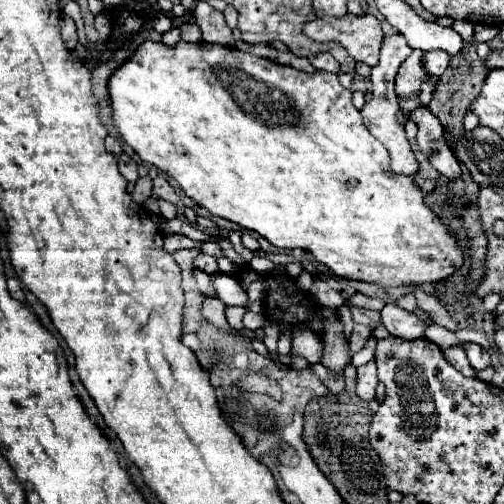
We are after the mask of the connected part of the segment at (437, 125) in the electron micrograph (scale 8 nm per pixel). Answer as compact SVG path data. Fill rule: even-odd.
M420 107L410 113L410 119L418 125L418 145L428 155L430 163L448 179L458 179L462 175L458 159L452 155L444 141L444 127L436 115L426 107Z

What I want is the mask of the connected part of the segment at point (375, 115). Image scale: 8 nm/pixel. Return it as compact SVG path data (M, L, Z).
M392 33L392 35L388 35L384 39L382 49L380 49L380 61L378 61L378 65L372 67L372 95L374 97L360 111L362 119L364 119L364 125L390 151L390 159L392 159L390 167L392 167L392 171L402 173L402 175L414 175L418 171L418 161L416 161L414 151L410 149L410 143L408 143L406 133L404 133L404 123L406 123L408 117L402 113L400 101L396 97L396 91L394 91L394 77L396 77L400 65L410 57L410 53L412 53L412 49L406 45L406 39L400 33Z

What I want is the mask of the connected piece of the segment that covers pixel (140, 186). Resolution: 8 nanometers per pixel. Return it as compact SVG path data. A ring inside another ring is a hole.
M140 177L140 179L136 181L136 187L134 187L134 193L132 193L132 199L134 199L136 203L142 205L150 195L152 195L152 179L150 179L150 177Z

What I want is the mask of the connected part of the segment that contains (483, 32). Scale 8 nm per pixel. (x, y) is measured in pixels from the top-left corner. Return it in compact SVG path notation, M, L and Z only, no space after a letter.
M474 25L474 39L480 43L492 41L498 35L500 35L500 29L494 25Z

